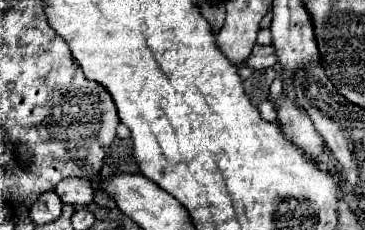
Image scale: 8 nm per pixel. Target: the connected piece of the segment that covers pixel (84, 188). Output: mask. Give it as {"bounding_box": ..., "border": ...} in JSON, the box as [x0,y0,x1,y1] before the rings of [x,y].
{"bounding_box":[55,177,93,207],"border":[[[69,177],[59,181],[59,185],[55,187],[55,193],[59,195],[59,199],[67,205],[73,207],[85,207],[93,201],[93,187],[87,179],[81,177]]]}

